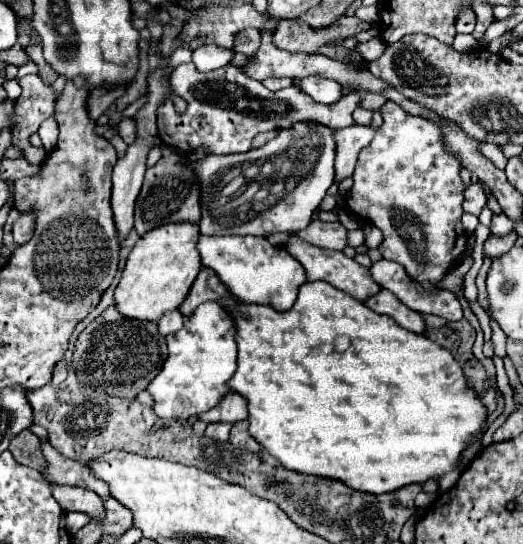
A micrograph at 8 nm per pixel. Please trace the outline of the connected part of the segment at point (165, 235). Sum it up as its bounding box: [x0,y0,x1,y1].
[115,222,201,322]

